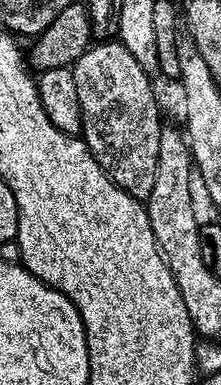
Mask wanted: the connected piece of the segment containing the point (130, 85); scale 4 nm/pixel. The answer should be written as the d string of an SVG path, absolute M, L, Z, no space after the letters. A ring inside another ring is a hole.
M109 38L93 43L76 63L71 66L74 86L78 86L78 102L82 110L82 139L92 152L98 166L123 192L129 192L135 200L147 201L154 184L154 170L158 166L158 138L162 121L156 96L152 93L149 73L138 66L138 61L119 39Z

